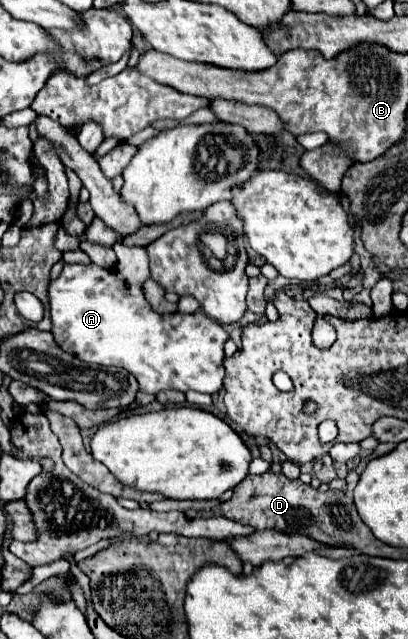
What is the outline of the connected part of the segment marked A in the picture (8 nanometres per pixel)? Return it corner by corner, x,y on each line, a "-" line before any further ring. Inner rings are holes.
121,241
115,245
117,265
103,269
97,265
65,265
61,275
49,285
51,301
51,319
53,335
65,351
77,355
85,363
97,365
115,365
133,373
139,381
139,389
145,393
159,393
163,389
177,391
199,391
199,393
217,393
223,387
223,345
227,341
227,331
207,317
205,313
193,315
159,315
155,313
143,297
141,285
149,279
149,259
143,247
127,247

